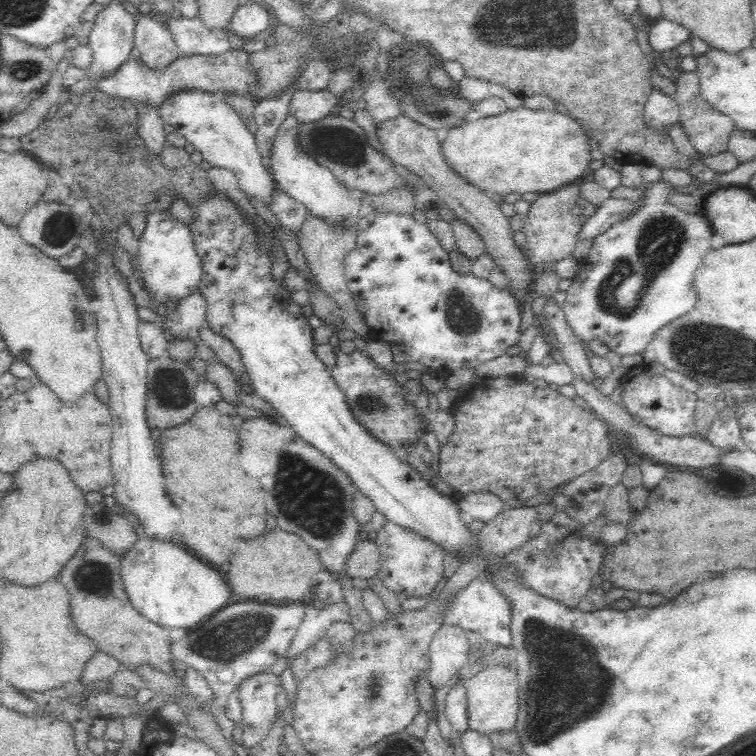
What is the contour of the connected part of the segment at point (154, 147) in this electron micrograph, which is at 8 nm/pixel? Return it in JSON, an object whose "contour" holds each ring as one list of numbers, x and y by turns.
{"contour":[[138,104,138,130,144,141,144,146,150,155,160,156,166,144,164,122,158,117,158,108]]}

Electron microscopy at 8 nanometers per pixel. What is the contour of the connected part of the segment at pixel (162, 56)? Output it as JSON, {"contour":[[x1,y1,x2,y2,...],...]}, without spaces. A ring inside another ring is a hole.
{"contour":[[144,11,144,16,137,18,136,21,134,47,140,53,141,63,153,70,166,70,174,60,182,56,166,26,151,18,146,11]]}

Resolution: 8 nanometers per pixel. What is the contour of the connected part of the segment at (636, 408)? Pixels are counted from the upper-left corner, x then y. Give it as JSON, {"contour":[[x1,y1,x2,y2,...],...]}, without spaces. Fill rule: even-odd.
{"contour":[[646,364,631,367,621,377,620,398,624,408,646,426,666,436,695,434,696,393,688,392,670,382,664,375,654,374]]}

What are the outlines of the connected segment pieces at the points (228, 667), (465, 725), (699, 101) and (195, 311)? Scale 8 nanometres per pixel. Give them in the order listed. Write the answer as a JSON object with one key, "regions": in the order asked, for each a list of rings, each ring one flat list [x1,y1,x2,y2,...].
{"regions":[[[238,602,238,604,230,604,222,610,217,610,212,616,209,616,200,624,196,630,187,630,187,633,179,638,172,639,172,655,174,660,186,663,186,665,200,672,204,676,209,688,214,692,214,699,210,703,210,709,214,712,216,718,224,716,224,706,228,694,252,675,265,672,266,669,274,665,279,658,283,658,289,651,290,643,298,626,304,618,307,603,296,602]],[[458,677,458,682,447,693,444,704,444,714,452,724,452,732,460,735,470,728,465,681]],[[677,71,673,81,676,85,676,95,673,97,673,100,680,108,678,122,682,125,682,130,688,134,690,143,696,150,697,156,714,156,726,151,728,134,732,132,732,128,735,128,732,124,732,119,708,105,708,102,705,101,701,94,699,79,695,72]],[[196,291,183,298,177,305,176,312,162,316,154,314,146,307,139,307,139,318,146,322,152,322,162,328,168,341,182,339,190,341,196,349,196,357,212,360,215,353,200,338,200,328,207,325,207,310,204,297]]]}

